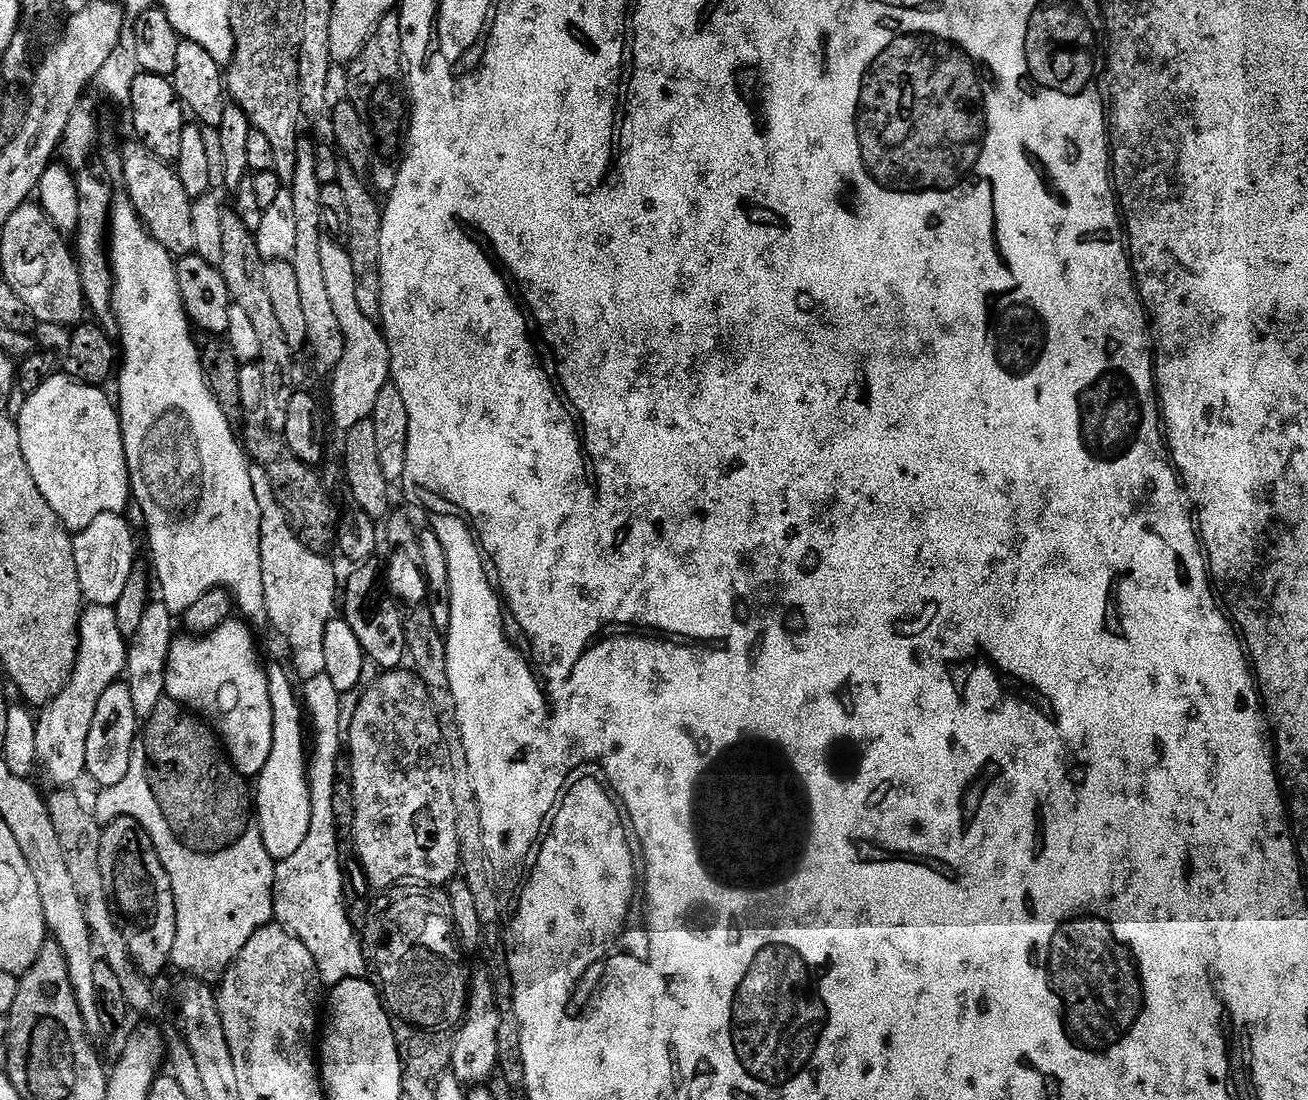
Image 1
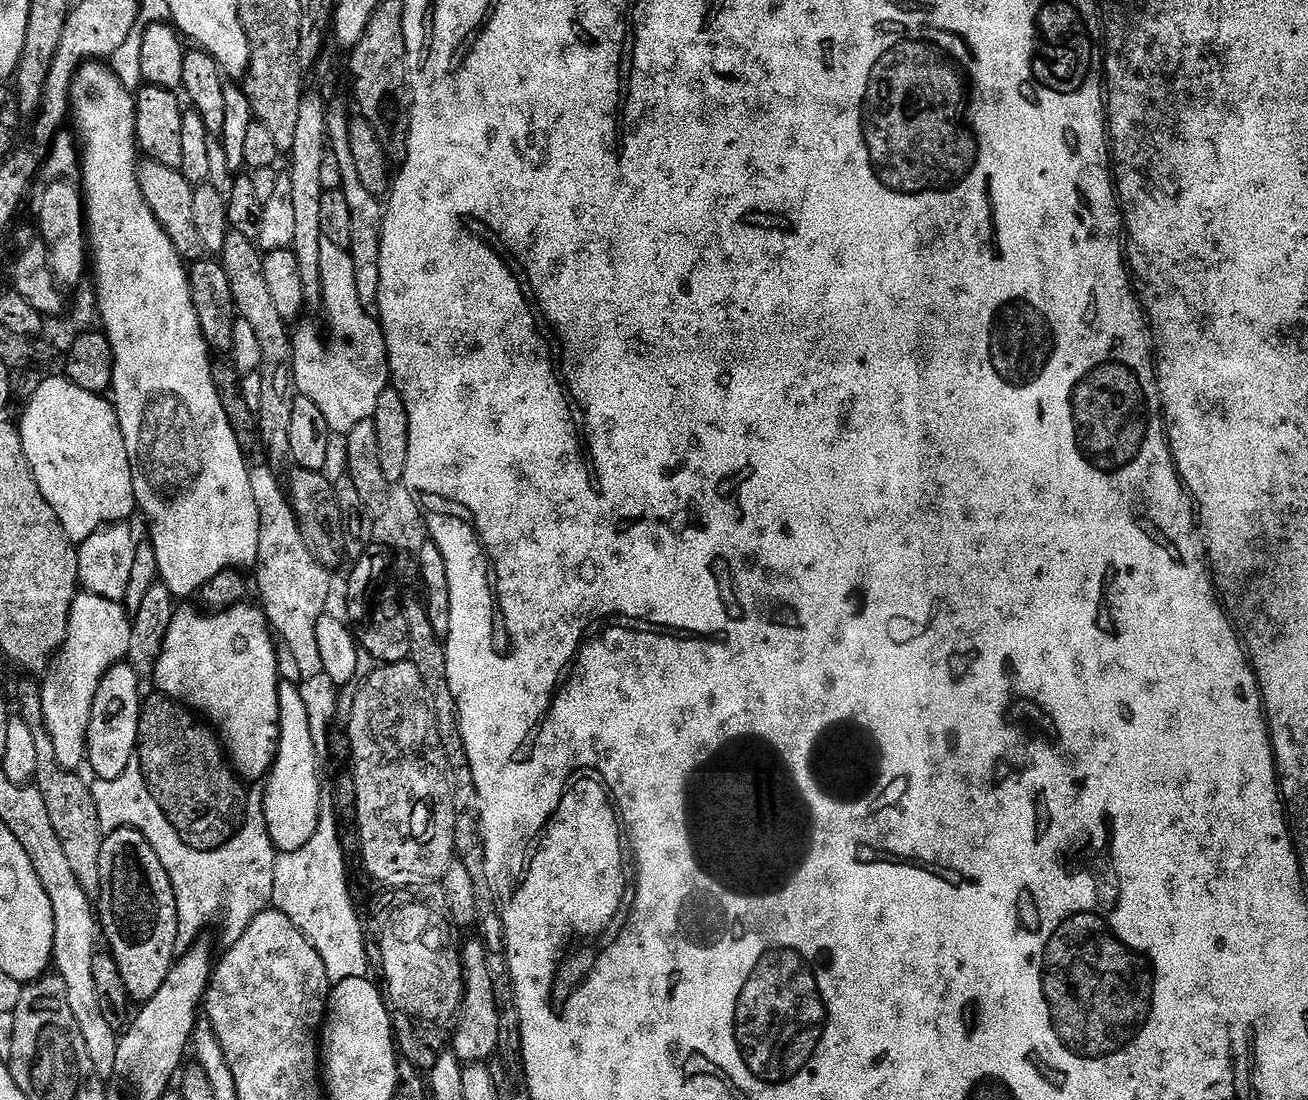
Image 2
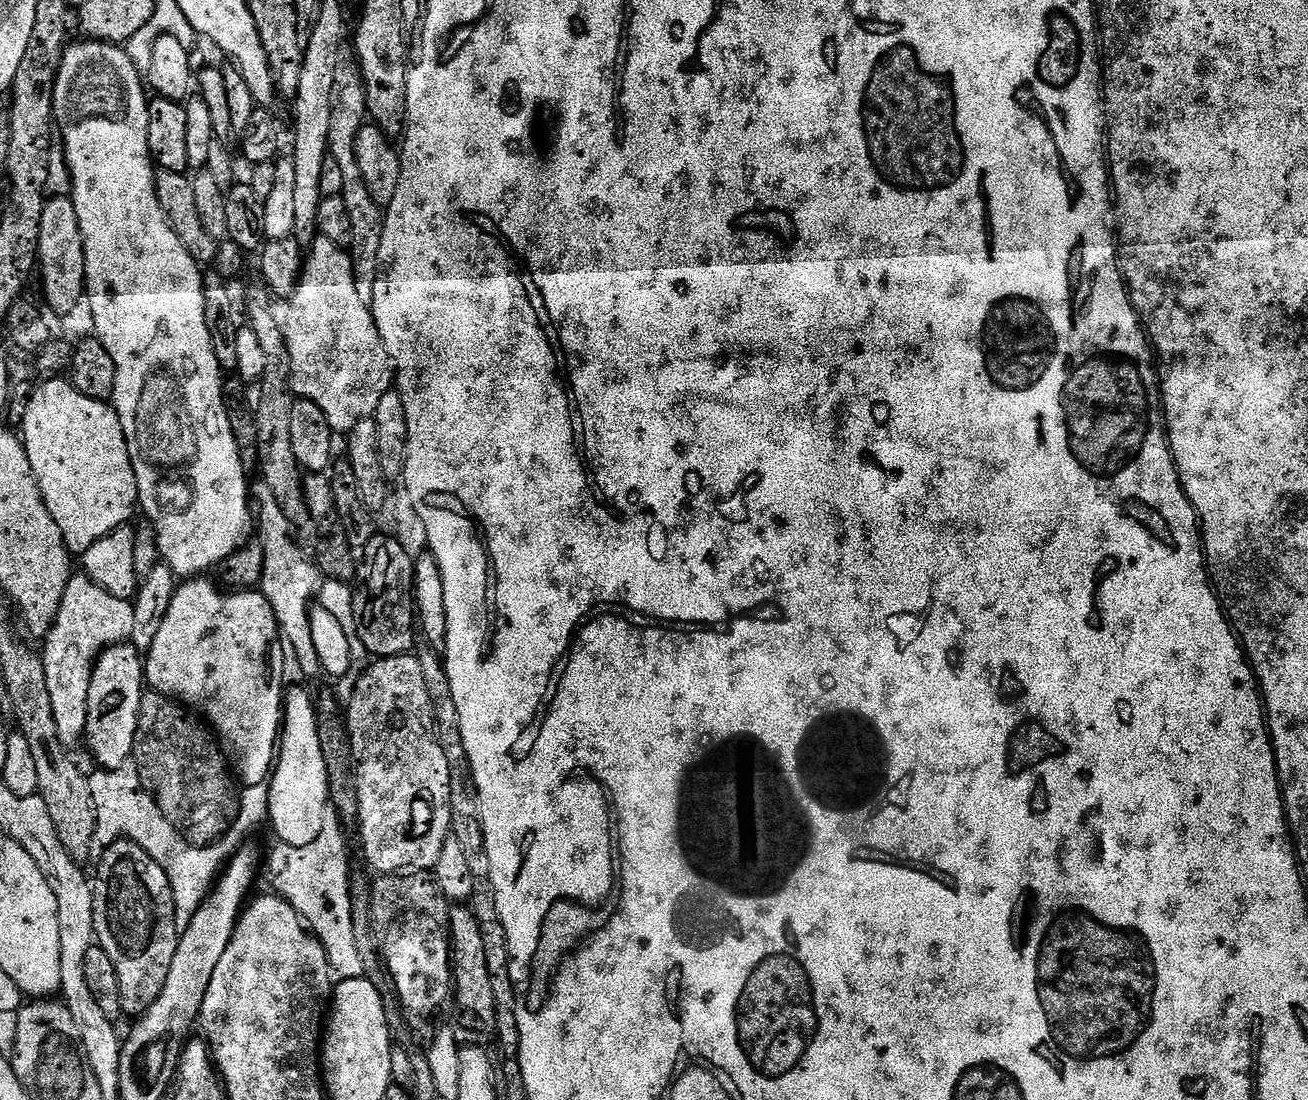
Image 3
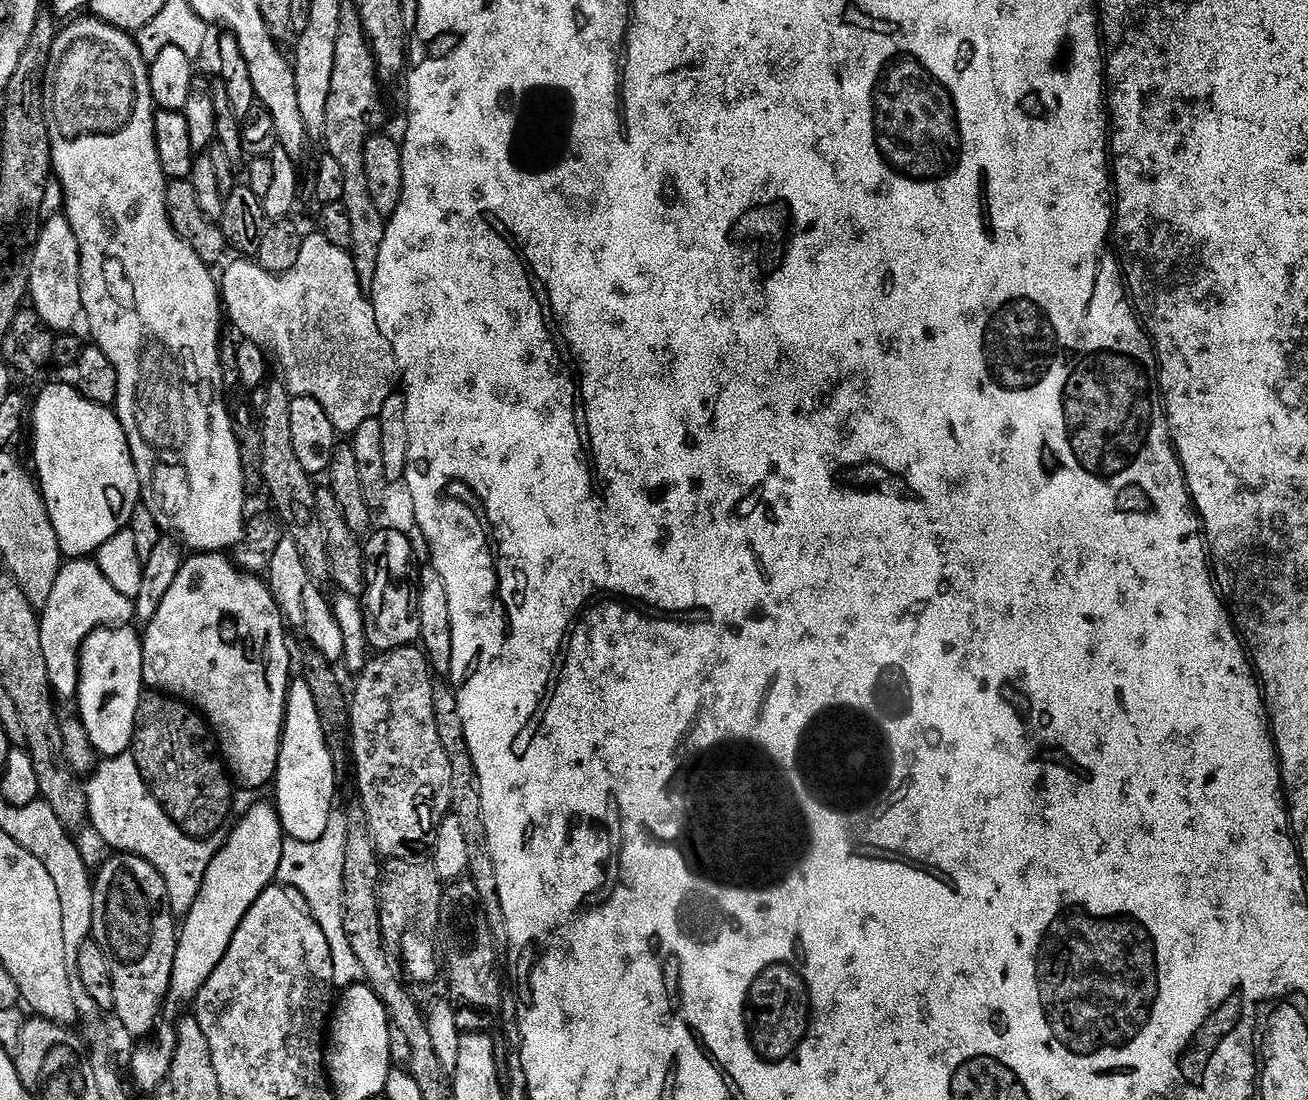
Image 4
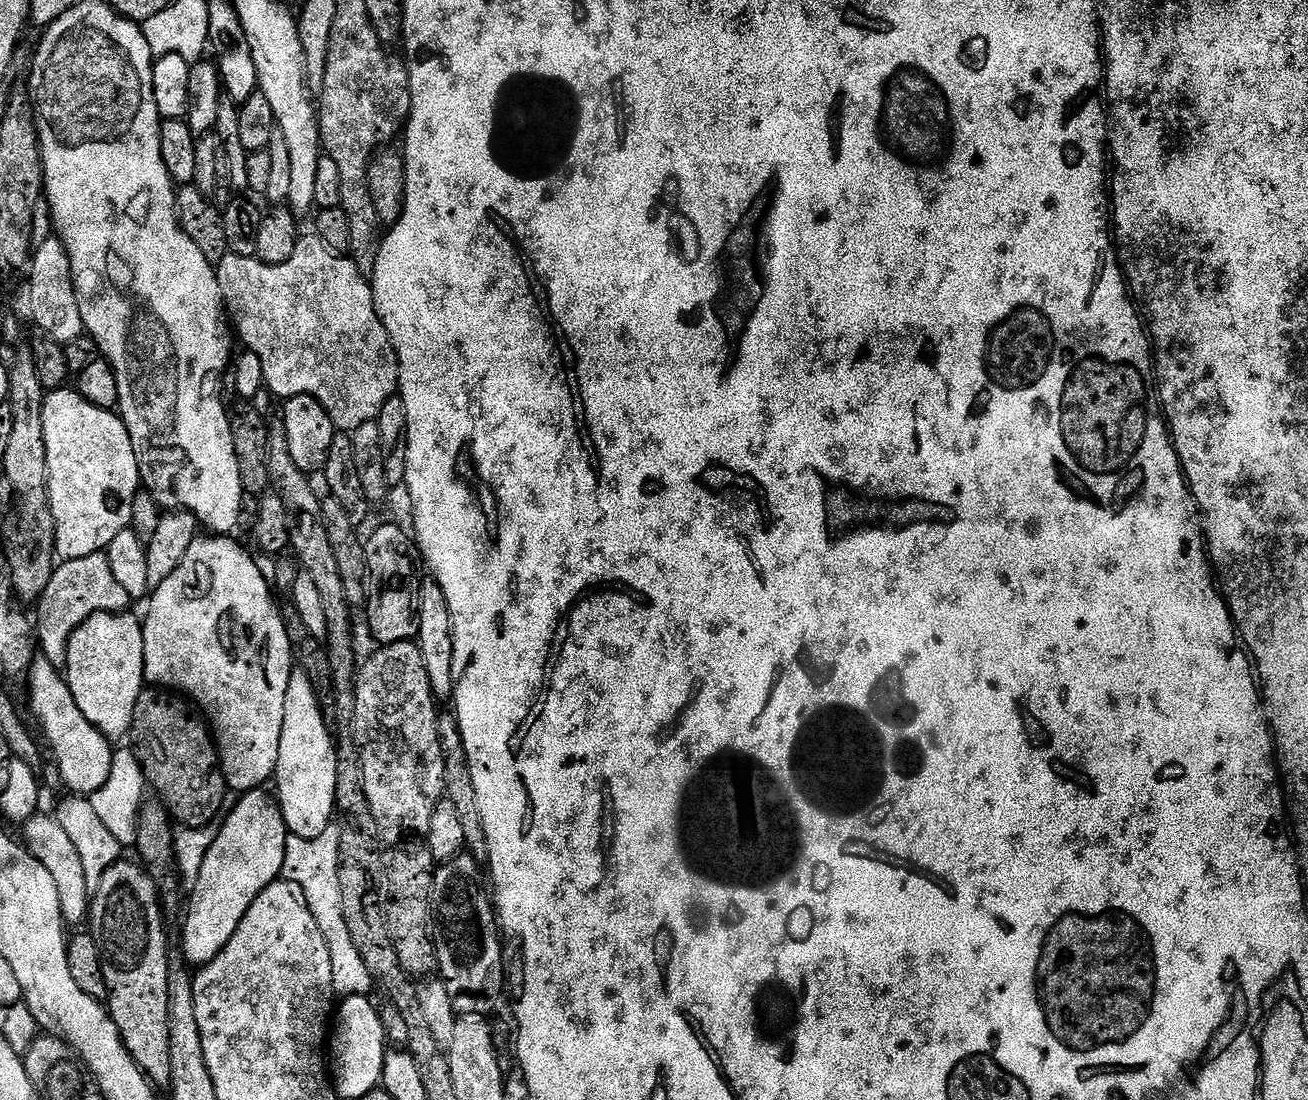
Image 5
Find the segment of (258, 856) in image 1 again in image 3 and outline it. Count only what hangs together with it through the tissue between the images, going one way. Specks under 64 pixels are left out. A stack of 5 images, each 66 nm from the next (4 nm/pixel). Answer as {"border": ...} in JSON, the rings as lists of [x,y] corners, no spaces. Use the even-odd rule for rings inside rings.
{"border":[[[127,760],[116,768],[97,769],[89,775],[90,792],[95,806],[96,844],[108,847],[118,840],[134,841],[154,859],[154,862],[166,871],[170,880],[171,893],[174,895],[175,928],[182,933],[190,926],[201,906],[201,902],[211,892],[212,886],[223,871],[224,865],[238,849],[245,847],[246,838],[254,833],[263,823],[269,821],[270,786],[269,779],[257,786],[246,786],[241,789],[239,814],[234,823],[212,844],[207,847],[196,847],[180,831],[167,821],[166,816],[158,809],[153,796],[142,786],[136,761]]]}

